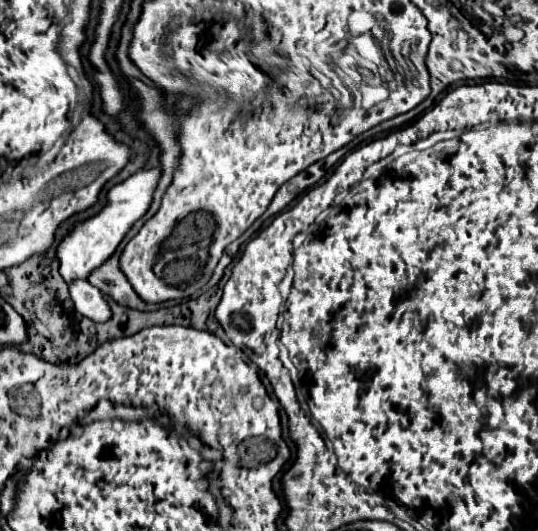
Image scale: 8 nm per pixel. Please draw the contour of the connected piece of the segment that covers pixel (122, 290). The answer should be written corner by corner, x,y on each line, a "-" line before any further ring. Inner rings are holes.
119,252
113,254
103,266
99,266
89,276
89,282
123,306
129,306
135,310
151,310
151,304
143,302
139,294
135,294
133,286
127,282
127,276
119,270

